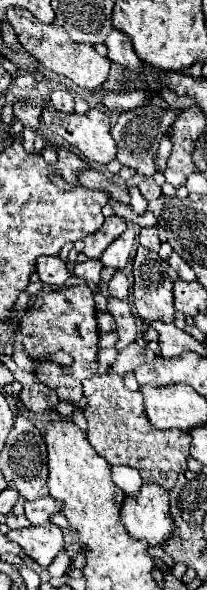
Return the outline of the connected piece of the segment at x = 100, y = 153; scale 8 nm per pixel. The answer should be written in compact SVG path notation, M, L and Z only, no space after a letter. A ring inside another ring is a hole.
M48 107L44 109L44 123L52 133L76 147L90 163L106 165L116 157L116 143L110 135L110 121L98 109L90 109L86 115L62 115Z

